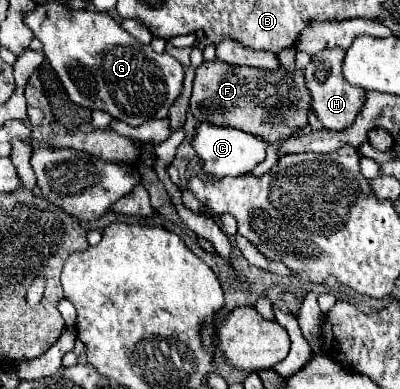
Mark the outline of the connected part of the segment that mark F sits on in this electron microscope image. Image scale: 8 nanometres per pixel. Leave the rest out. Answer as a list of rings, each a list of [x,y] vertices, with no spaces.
[[[213,60],[203,62],[195,72],[191,114],[197,118],[199,124],[207,122],[213,126],[231,126],[249,134],[259,134],[267,142],[277,142],[287,140],[297,130],[307,126],[309,108],[311,96],[299,70],[291,74],[283,68],[263,72]]]

